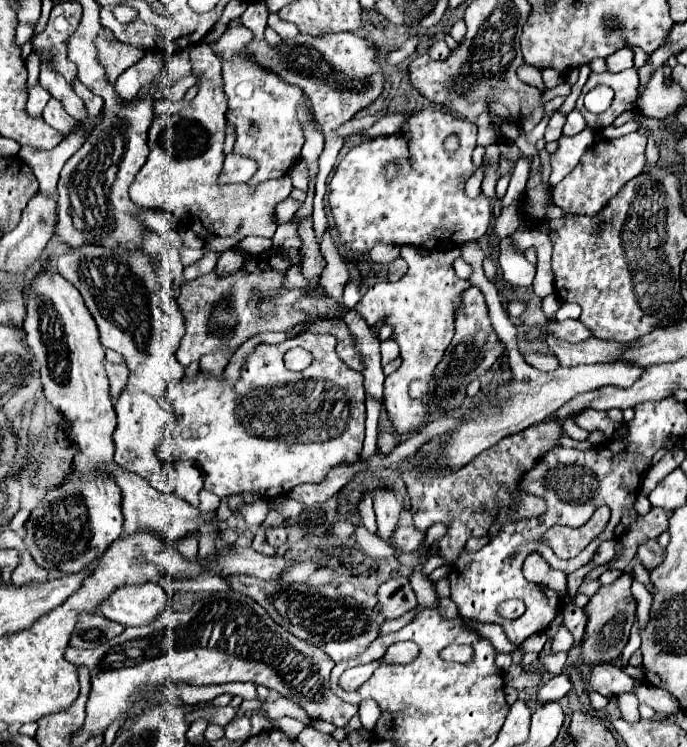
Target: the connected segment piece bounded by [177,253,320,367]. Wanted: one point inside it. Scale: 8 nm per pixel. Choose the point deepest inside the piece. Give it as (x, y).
(217, 318)

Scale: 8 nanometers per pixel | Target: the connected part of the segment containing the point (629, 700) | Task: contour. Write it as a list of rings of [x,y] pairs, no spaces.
[[[621,693],[617,695],[617,703],[621,709],[621,715],[625,715],[629,721],[637,721],[639,719],[639,711],[637,711],[637,697],[633,697],[633,693]]]

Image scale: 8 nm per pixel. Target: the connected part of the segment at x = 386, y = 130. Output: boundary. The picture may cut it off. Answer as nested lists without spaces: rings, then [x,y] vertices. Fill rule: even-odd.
[[[393,113],[393,115],[383,117],[381,121],[377,121],[373,127],[365,130],[362,135],[365,138],[393,135],[393,133],[397,133],[401,129],[401,123],[403,123],[403,115],[401,113]]]

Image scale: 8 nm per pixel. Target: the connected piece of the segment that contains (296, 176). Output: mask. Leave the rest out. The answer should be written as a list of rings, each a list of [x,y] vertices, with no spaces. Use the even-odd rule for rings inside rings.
[[[297,163],[291,171],[289,171],[289,177],[293,179],[293,187],[295,189],[301,189],[301,191],[308,191],[308,175],[307,169],[303,163]]]

